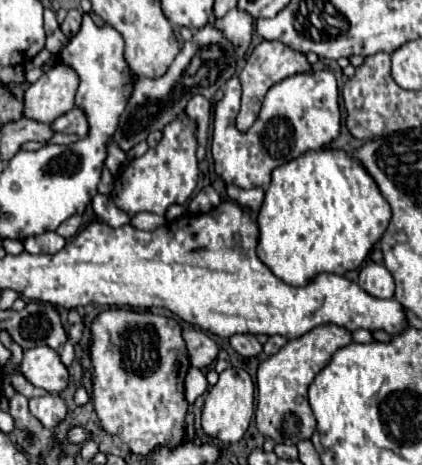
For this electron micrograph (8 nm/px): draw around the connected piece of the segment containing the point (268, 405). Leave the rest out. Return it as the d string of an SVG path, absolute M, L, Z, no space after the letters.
M321 324L307 332L301 338L287 340L287 344L273 356L269 356L265 362L257 368L257 412L255 412L255 424L257 430L273 438L277 444L297 444L299 440L311 438L315 432L315 416L307 402L307 388L317 376L321 368L331 360L333 352L347 346L351 342L351 332L337 324Z

